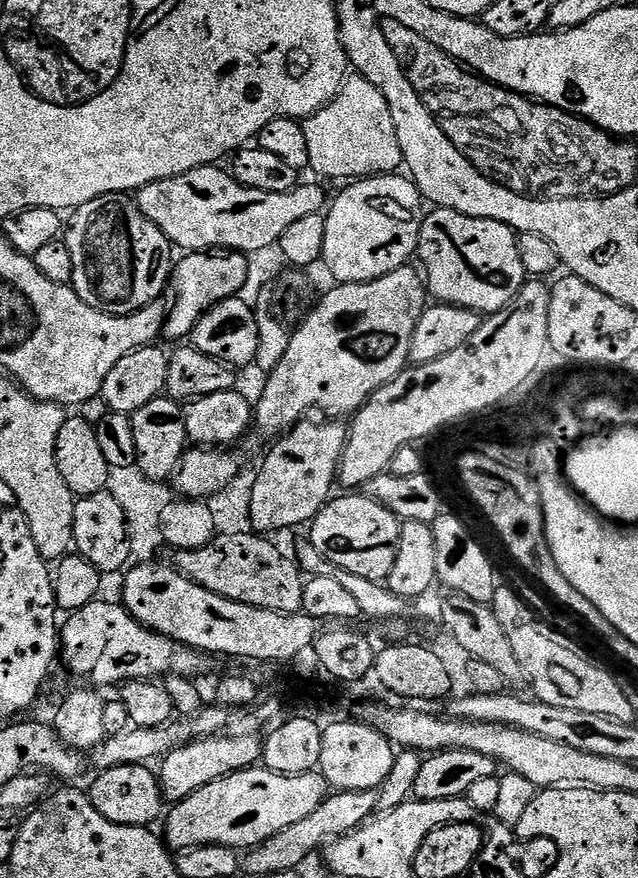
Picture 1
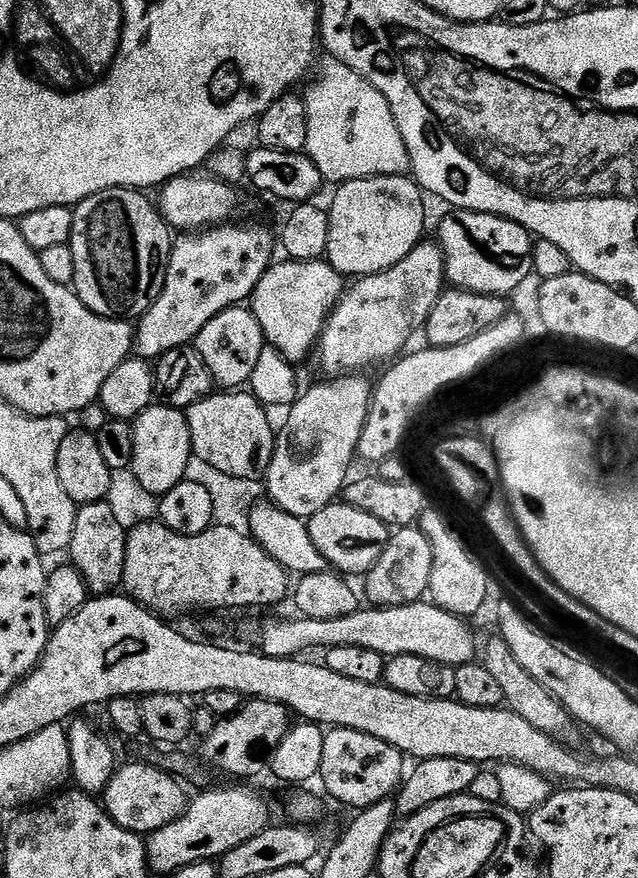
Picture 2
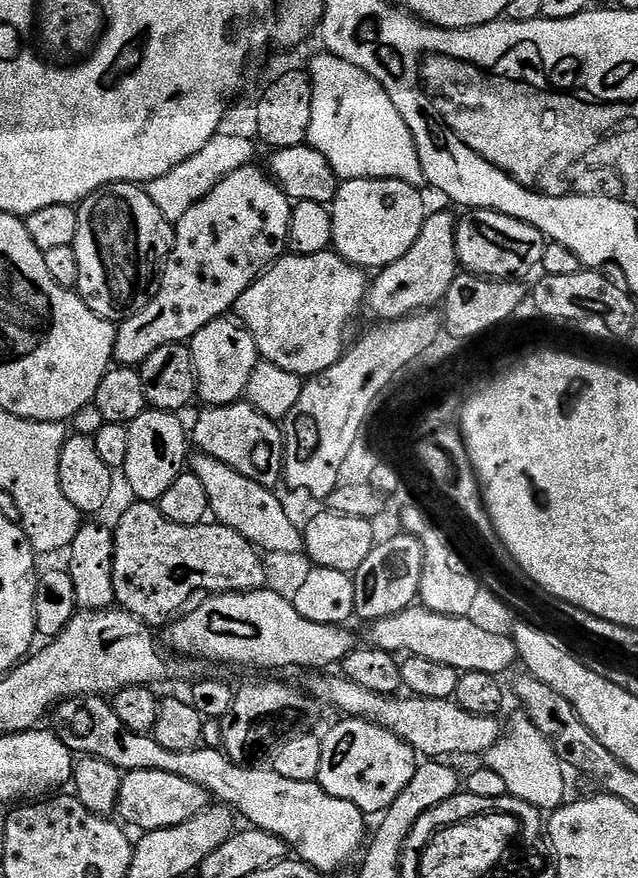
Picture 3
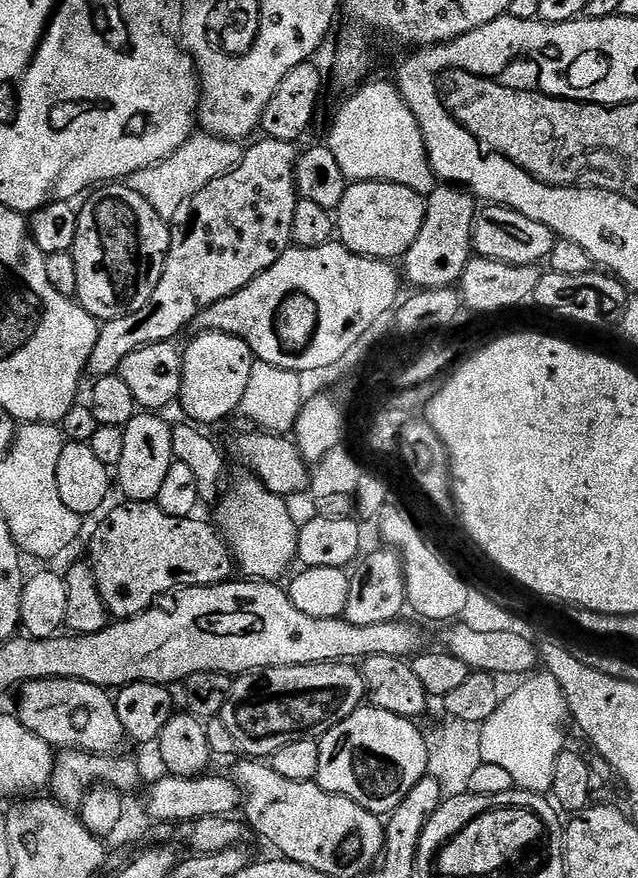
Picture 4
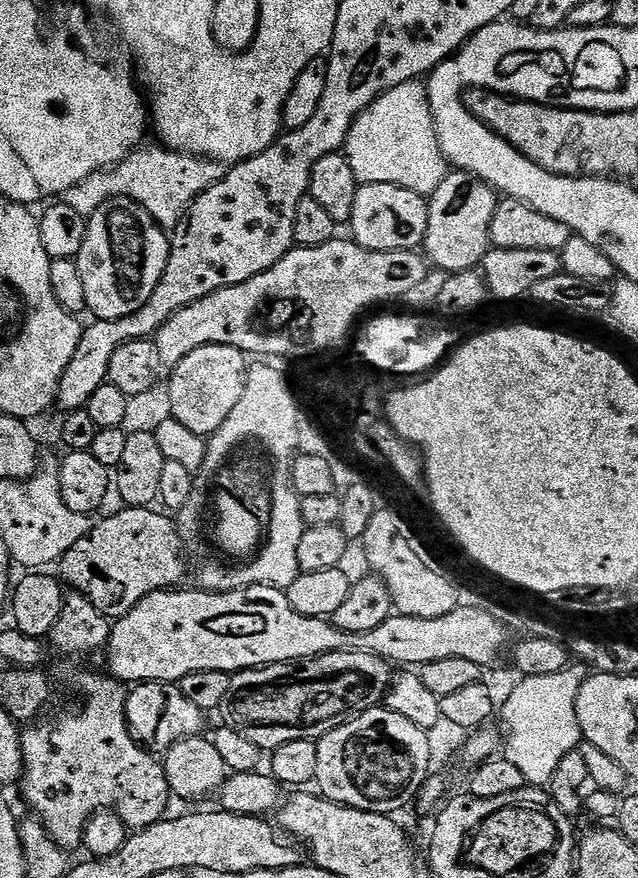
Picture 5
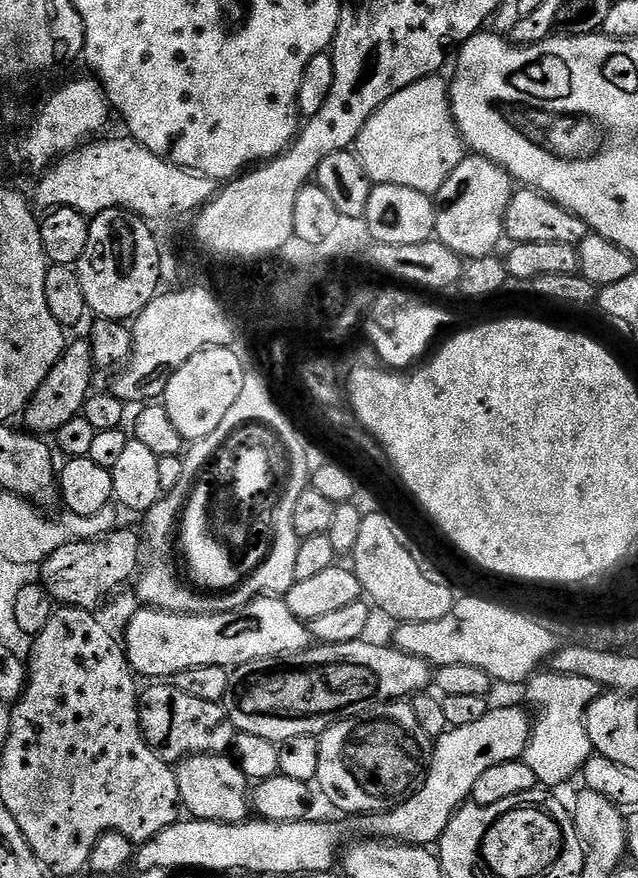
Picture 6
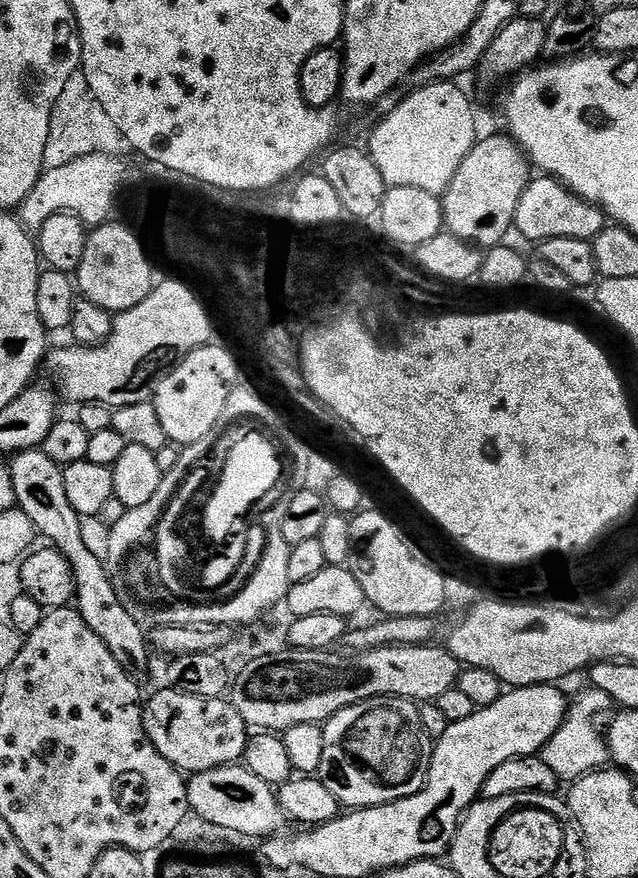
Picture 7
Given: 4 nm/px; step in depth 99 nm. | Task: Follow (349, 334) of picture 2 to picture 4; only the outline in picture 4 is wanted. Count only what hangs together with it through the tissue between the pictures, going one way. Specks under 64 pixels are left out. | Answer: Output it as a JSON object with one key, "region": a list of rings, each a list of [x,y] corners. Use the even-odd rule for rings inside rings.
{"region":[[[438,186],[427,197],[422,230],[402,257],[402,276],[416,290],[451,288],[473,259],[472,227],[478,211],[477,197],[459,186]]]}

